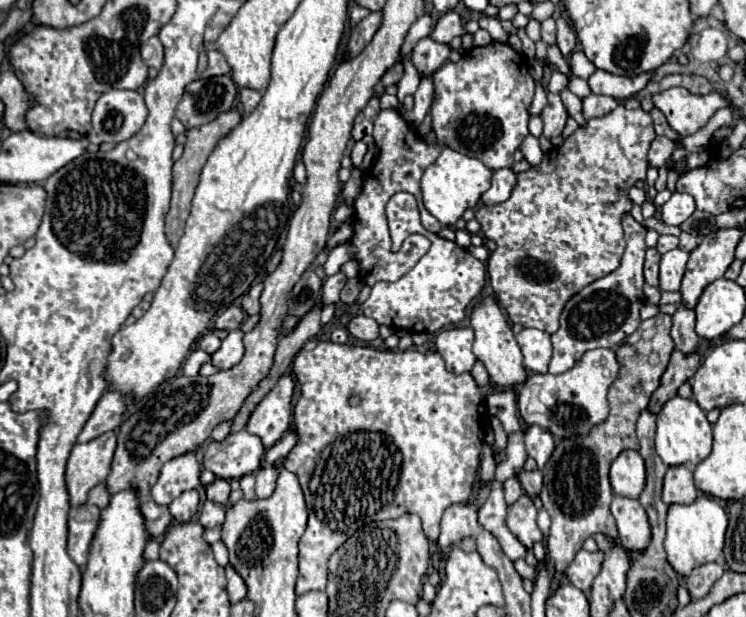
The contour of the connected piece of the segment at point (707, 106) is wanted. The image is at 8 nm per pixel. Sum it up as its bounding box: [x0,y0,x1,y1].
[651,87,729,137]

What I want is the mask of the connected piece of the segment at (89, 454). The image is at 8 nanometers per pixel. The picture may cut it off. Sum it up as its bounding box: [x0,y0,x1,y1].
[65,431,115,505]

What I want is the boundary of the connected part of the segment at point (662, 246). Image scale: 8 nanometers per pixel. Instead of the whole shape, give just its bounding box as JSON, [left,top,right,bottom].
[657,235,679,255]

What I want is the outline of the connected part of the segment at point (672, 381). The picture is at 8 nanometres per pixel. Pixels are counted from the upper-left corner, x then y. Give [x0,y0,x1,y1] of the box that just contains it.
[647,351,699,415]

